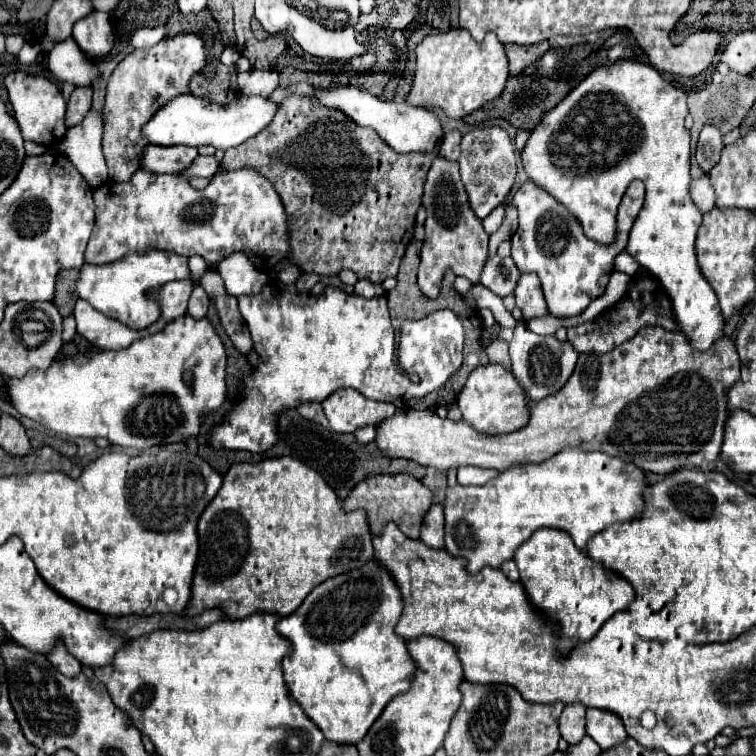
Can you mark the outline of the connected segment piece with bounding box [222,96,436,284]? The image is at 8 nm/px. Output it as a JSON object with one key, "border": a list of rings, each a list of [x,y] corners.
{"border":[[[290,96],[280,104],[278,116],[258,136],[246,144],[226,150],[222,168],[254,168],[266,176],[280,194],[290,214],[290,246],[292,256],[278,266],[296,264],[302,272],[320,276],[336,276],[342,270],[352,270],[360,280],[374,284],[398,274],[400,260],[414,236],[416,210],[422,204],[426,174],[436,152],[394,152],[372,128],[358,128],[350,124],[342,112],[312,106],[308,96]]]}

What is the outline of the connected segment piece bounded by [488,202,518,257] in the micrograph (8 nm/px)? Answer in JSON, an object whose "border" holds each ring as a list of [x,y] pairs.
{"border":[[[512,202],[507,204],[506,214],[500,229],[489,237],[488,256],[496,254],[498,245],[504,240],[510,240],[518,227],[518,212]]]}

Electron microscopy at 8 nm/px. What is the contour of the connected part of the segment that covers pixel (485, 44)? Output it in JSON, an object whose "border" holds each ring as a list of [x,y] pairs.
{"border":[[[456,28],[426,36],[416,46],[416,70],[406,102],[422,108],[440,108],[448,118],[464,118],[482,108],[484,102],[498,98],[508,80],[508,60],[504,46],[488,32],[482,42],[476,42],[470,32]]]}

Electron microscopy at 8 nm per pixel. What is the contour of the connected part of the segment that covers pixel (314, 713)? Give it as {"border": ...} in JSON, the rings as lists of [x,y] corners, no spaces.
{"border":[[[370,560],[360,570],[328,578],[306,596],[296,612],[278,620],[276,632],[292,644],[292,652],[286,654],[282,664],[290,696],[322,730],[326,740],[338,744],[360,742],[382,714],[388,700],[410,688],[414,664],[410,664],[406,642],[394,632],[400,612],[402,598],[398,598],[398,588],[392,576],[376,560]]]}

